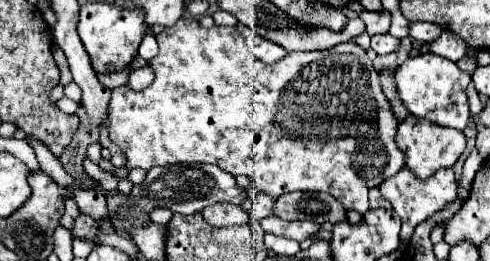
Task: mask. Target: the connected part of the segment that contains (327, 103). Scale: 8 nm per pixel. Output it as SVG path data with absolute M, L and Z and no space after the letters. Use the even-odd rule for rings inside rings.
M180 18L174 26L164 28L158 36L156 36L158 44L160 44L160 52L158 56L150 62L156 78L154 82L142 90L142 92L134 92L128 88L114 88L112 90L112 98L110 98L110 126L108 126L108 134L110 140L116 142L122 152L126 154L128 168L144 168L150 170L152 166L170 166L176 162L184 162L184 164L192 164L192 162L208 162L208 164L218 164L222 170L238 176L238 174L246 174L252 184L256 186L258 192L266 192L272 198L278 198L282 194L288 192L328 192L334 198L338 198L348 210L356 210L360 214L368 212L368 190L374 186L380 186L386 178L394 176L398 170L404 168L404 158L402 152L398 150L394 136L396 136L396 128L398 128L398 120L394 118L390 104L386 100L386 96L382 94L380 88L380 80L378 80L378 72L374 70L370 58L366 56L366 52L354 44L354 42L346 42L346 44L338 44L330 50L322 50L322 52L298 52L298 54L288 54L286 58L282 58L280 62L266 66L262 62L258 62L258 58L254 58L248 48L246 48L246 40L240 32L236 32L236 28L224 28L224 26L214 26L210 30L202 28L196 20L192 18ZM354 120L366 120L360 130L354 130Z

